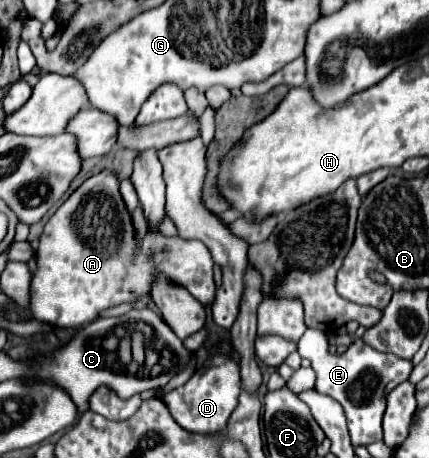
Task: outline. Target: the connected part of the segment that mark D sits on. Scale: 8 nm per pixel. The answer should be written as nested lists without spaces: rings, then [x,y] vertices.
[[[213,356],[209,358],[187,384],[171,390],[163,402],[167,404],[173,420],[193,434],[221,434],[227,428],[227,420],[231,412],[237,408],[237,396],[241,392],[241,376],[239,366],[229,356]]]

